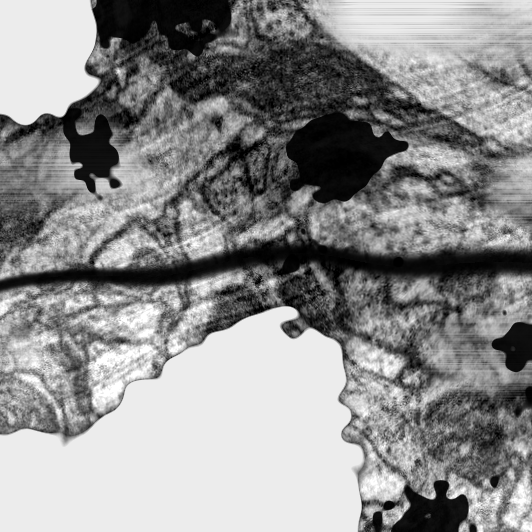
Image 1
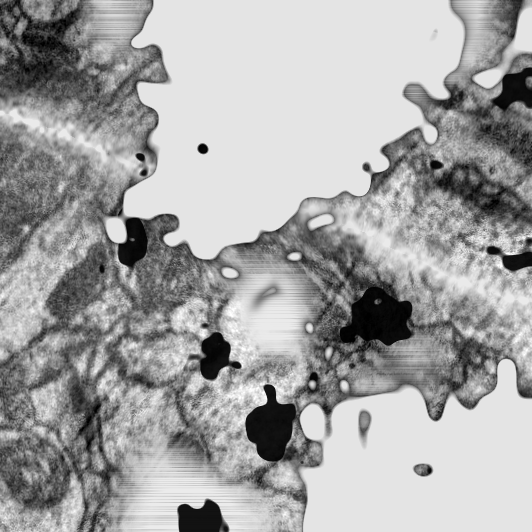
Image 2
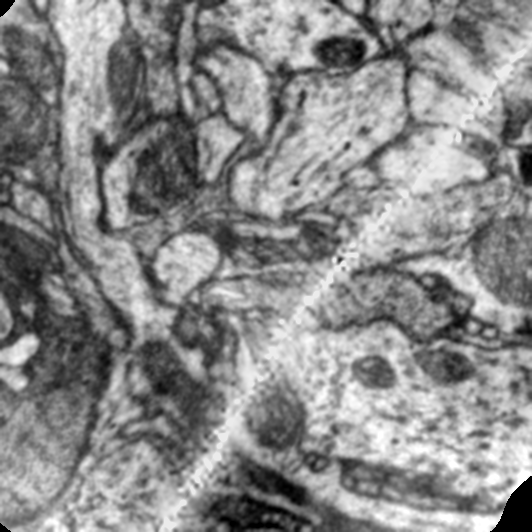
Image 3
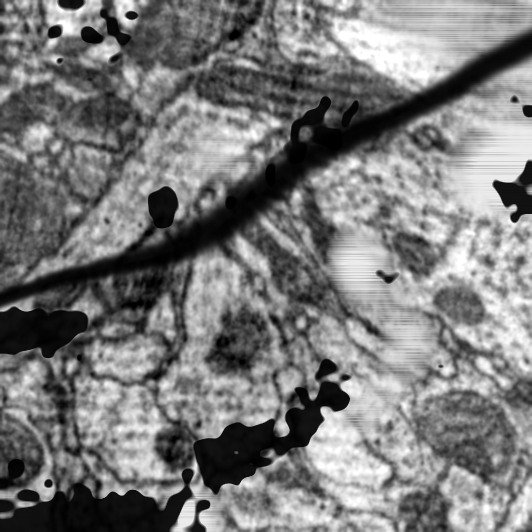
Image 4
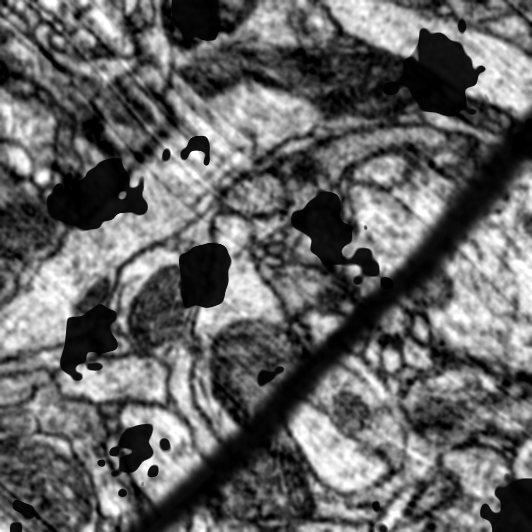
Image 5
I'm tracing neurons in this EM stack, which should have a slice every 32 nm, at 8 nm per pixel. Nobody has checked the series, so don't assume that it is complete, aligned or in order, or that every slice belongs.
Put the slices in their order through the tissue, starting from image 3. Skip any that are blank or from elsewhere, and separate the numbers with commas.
3, 2, 4, 1, 5

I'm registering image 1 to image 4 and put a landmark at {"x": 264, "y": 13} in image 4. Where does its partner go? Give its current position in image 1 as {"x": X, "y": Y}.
{"x": 240, "y": 0}

